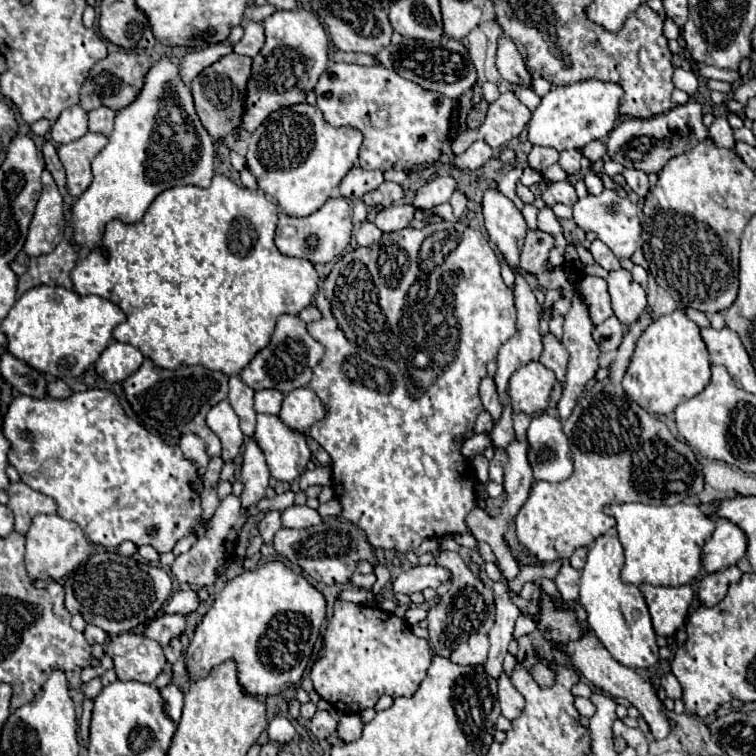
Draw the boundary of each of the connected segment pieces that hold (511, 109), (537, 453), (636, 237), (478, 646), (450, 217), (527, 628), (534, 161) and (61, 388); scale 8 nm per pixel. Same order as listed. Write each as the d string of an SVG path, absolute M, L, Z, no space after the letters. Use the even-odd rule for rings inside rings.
M514 91L502 93L494 103L490 103L488 113L480 129L458 133L451 140L454 154L463 153L463 142L486 141L490 147L504 147L510 139L518 137L520 131L530 121L530 109L514 95Z
M554 413L534 415L528 427L528 461L536 481L564 481L572 475L572 453Z
M604 189L602 195L598 197L588 195L584 199L578 199L574 205L574 221L584 231L594 231L598 239L602 239L618 259L632 257L632 253L642 245L642 239L640 239L642 225L638 217L638 207L628 197L618 195L610 189Z
M472 635L464 645L458 645L452 651L452 661L458 665L484 665L488 657L488 637L486 635Z
M450 203L441 204L432 209L426 209L423 211L431 215L437 215L446 221L451 222L460 221L460 219L456 219L456 217L454 217Z
M520 615L515 624L513 638L518 640L521 636L530 634L536 629L536 624L530 618Z
M532 147L530 155L528 155L528 167L536 169L538 173L548 169L556 161L558 161L558 151L556 149L548 149L548 147Z
M52 381L48 383L48 395L50 397L56 397L56 399L64 399L64 397L70 397L72 395L72 389L64 383L64 381Z

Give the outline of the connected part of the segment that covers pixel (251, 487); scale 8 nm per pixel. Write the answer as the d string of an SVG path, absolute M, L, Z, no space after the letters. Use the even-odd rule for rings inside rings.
M252 439L246 445L244 451L244 461L242 461L242 483L244 483L244 491L240 495L242 501L242 509L250 509L254 505L258 505L260 499L264 499L266 487L268 487L268 465L264 461L264 453L260 451L260 447L256 445L256 441Z

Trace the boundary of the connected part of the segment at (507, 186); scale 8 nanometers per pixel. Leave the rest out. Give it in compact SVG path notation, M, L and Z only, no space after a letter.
M514 167L508 173L504 173L504 177L498 181L498 191L502 191L506 197L514 201L518 205L518 209L522 209L522 205L524 205L516 194L516 181L521 178L522 174L522 169Z

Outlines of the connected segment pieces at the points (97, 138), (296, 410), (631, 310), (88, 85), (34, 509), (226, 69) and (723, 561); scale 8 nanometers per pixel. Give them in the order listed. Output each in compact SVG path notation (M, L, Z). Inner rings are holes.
M86 133L84 137L60 145L58 157L66 169L66 189L72 197L80 197L92 183L90 163L104 149L108 137L100 133Z
M310 387L294 389L284 397L282 409L278 417L284 421L286 427L298 433L308 433L308 429L326 417L326 407L322 405L320 397Z
M616 269L610 271L608 275L608 289L610 289L610 299L614 307L614 315L624 323L632 325L642 311L646 309L646 291L642 285L638 285L630 271L626 269Z
M110 51L108 57L94 63L94 67L88 73L88 79L82 85L80 91L82 109L92 111L98 107L108 107L114 113L118 113L120 109L128 107L136 99L136 93L140 93L140 89L144 87L144 77L150 67L152 67L152 59L146 53Z
M22 481L12 483L8 487L8 509L14 513L16 517L16 525L14 531L24 535L32 523L32 519L40 513L56 513L56 501L40 491L30 489L28 485L24 485Z
M228 53L210 67L206 67L194 81L192 81L192 97L196 105L196 113L206 127L206 131L212 135L212 139L222 141L226 147L234 147L238 141L238 123L242 119L242 107L246 99L246 81L252 71L252 59Z
M716 519L716 531L704 545L702 569L716 573L736 565L746 555L746 535L740 527L726 519Z

